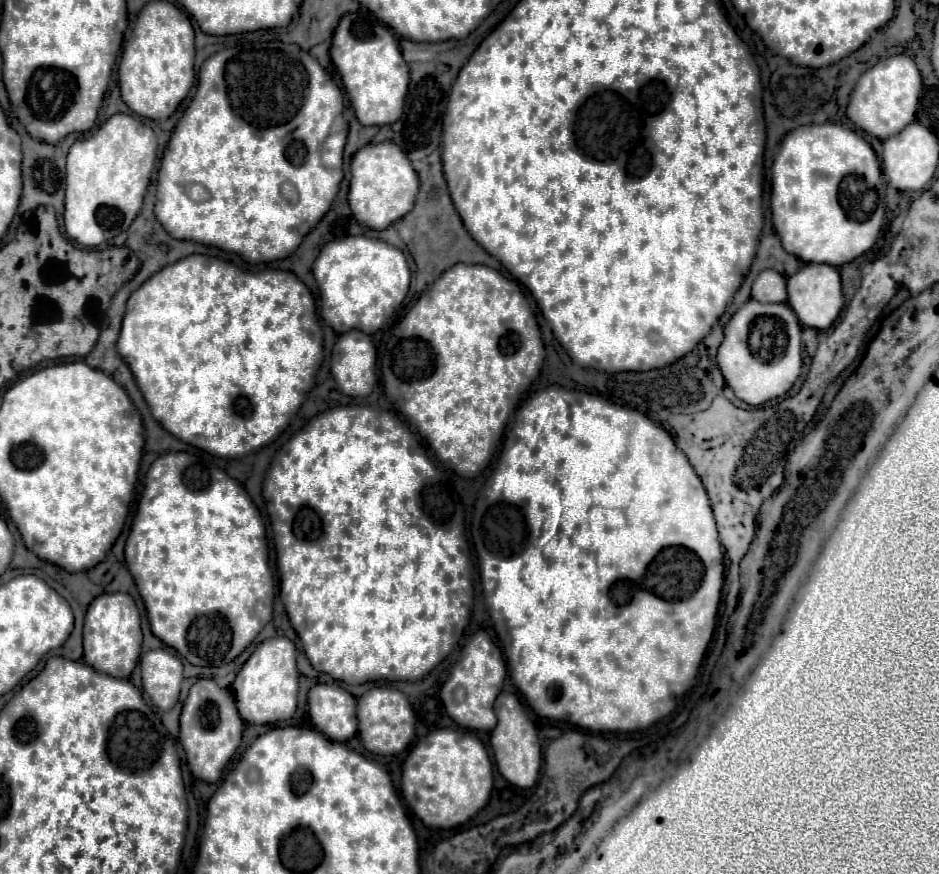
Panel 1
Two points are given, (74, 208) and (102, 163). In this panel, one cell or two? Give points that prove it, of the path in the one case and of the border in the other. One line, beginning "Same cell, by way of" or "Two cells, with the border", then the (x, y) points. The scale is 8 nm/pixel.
Same cell, by way of (91, 188)

